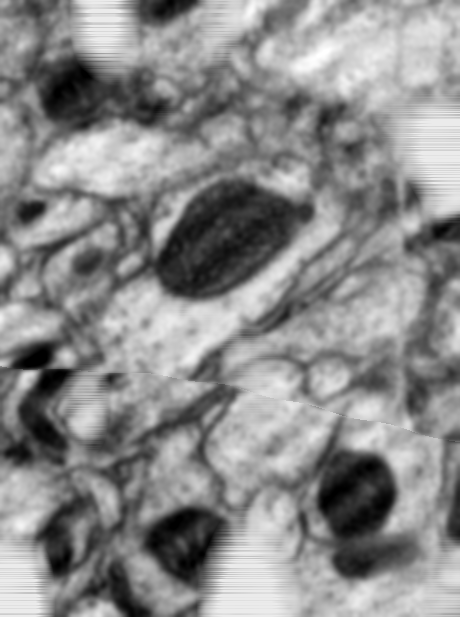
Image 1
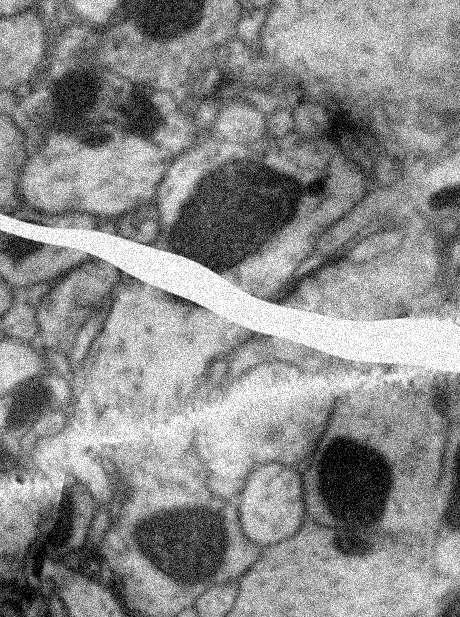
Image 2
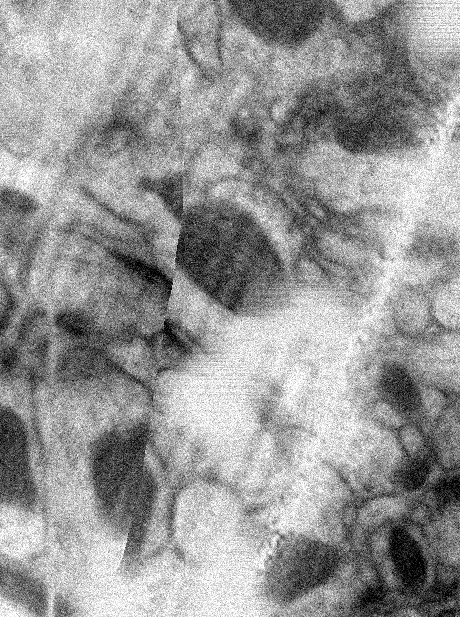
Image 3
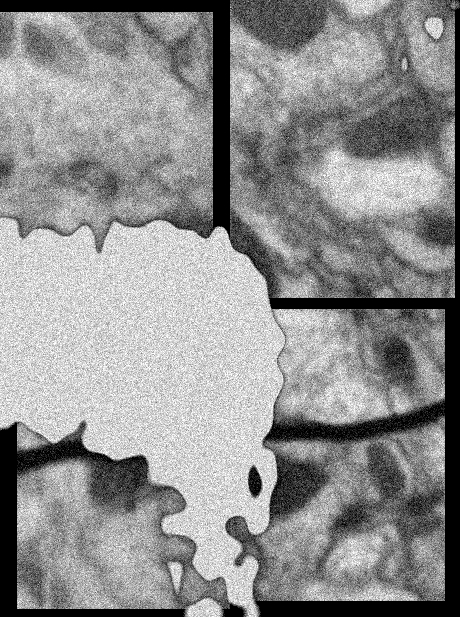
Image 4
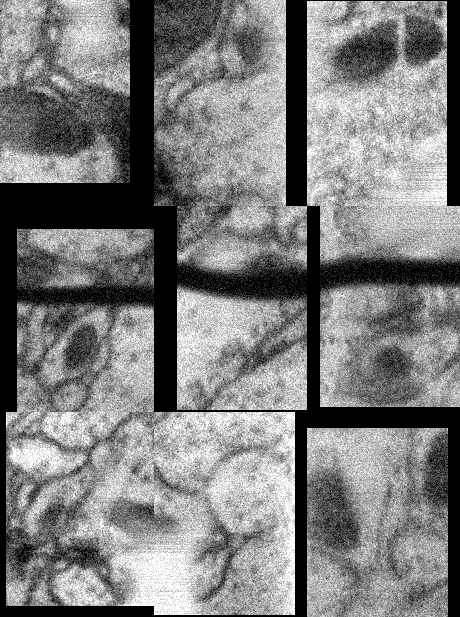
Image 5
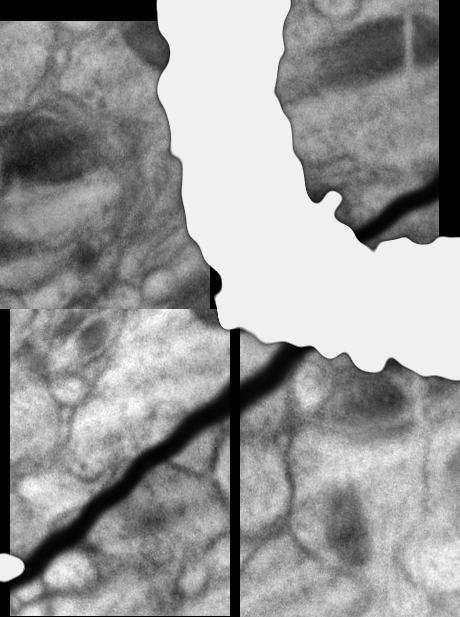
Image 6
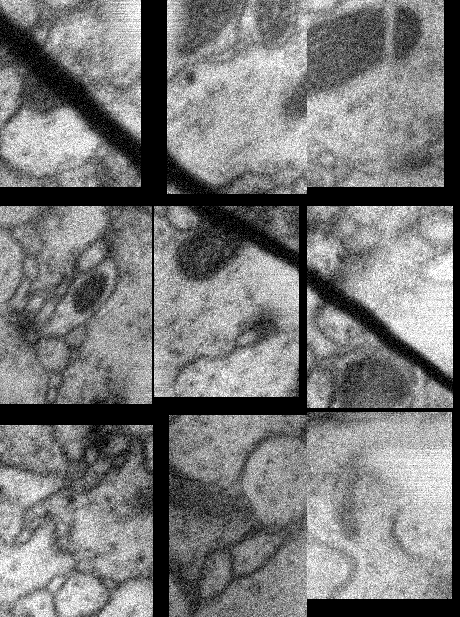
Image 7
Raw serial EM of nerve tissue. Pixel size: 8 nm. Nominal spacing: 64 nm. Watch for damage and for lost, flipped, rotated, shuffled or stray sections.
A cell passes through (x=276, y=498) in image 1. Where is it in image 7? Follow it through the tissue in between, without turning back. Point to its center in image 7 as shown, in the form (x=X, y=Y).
(x=280, y=479)

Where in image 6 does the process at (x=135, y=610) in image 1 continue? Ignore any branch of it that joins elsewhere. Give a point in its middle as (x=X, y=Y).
(x=132, y=506)

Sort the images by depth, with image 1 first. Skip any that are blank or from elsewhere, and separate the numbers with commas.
1, 2, 3, 4, 5, 6, 7

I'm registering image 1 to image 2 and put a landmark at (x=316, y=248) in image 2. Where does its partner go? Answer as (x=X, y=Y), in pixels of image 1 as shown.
(x=305, y=276)

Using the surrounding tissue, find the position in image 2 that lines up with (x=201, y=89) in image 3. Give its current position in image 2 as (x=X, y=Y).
(x=256, y=52)

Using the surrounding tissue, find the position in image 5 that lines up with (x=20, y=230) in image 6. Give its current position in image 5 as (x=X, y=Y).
(x=46, y=248)

